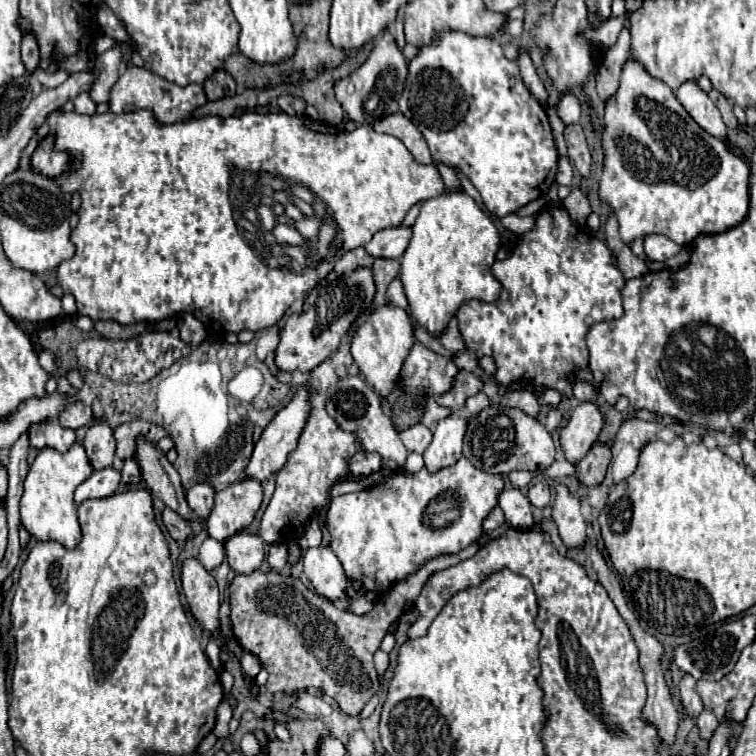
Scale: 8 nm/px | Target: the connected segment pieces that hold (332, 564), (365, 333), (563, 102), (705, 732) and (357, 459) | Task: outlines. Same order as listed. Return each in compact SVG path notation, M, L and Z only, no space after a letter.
M316 547L306 549L302 555L304 561L304 575L316 589L316 593L324 595L330 601L336 601L346 595L348 579L344 575L342 563L338 561L336 553L330 547Z
M384 303L380 307L376 307L362 325L358 325L358 329L352 337L352 357L358 365L358 369L362 371L362 375L366 377L366 381L370 381L374 385L376 393L386 395L400 387L398 375L400 375L402 363L404 363L406 355L410 353L412 345L414 345L414 335L412 335L410 315L400 307Z
M566 95L566 97L560 99L558 117L564 121L564 125L580 123L580 115L582 115L582 109L580 109L580 103L578 103L576 95Z
M704 709L698 715L698 727L700 727L702 739L710 739L712 731L716 729L716 725L718 725L718 717L714 717L714 711L712 709Z
M358 451L348 461L348 477L364 477L364 475L370 475L374 471L380 471L380 467L382 467L380 455Z

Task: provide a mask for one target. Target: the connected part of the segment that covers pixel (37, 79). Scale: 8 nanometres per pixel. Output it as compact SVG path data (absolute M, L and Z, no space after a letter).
M38 69L34 75L30 75L31 80L31 91L33 97L38 95L38 90L48 89L58 87L58 85L62 85L64 81L66 81L66 77L70 77L70 73L66 73L66 71L56 71L56 73L48 73L48 71L42 71L42 69Z

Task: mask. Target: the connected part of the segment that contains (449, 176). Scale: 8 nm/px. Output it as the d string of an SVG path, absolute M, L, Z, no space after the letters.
M438 163L438 165L436 165L436 169L438 169L440 177L442 177L442 183L444 183L448 189L462 189L460 181L456 179L456 173L454 173L450 167L446 167L446 165Z

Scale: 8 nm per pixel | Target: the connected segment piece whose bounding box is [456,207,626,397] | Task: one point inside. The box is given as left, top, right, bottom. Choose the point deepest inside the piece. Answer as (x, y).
(560, 280)

